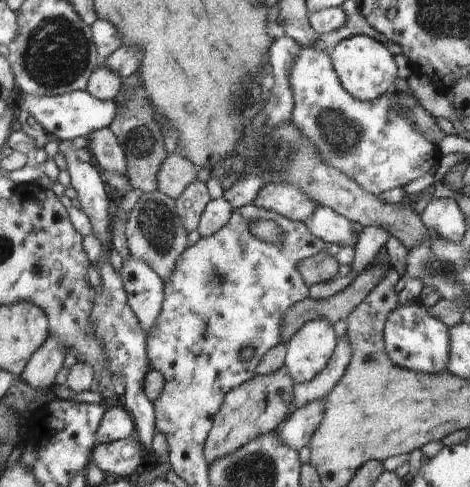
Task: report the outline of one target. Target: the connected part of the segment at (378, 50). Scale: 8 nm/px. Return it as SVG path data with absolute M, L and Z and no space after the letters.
M353 35L338 42L329 55L343 87L360 102L372 102L384 96L396 80L398 70L394 56L386 50L386 46L366 35Z

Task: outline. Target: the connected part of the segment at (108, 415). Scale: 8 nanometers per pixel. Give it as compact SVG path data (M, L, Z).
M112 406L103 414L96 430L96 442L112 442L135 434L132 415L122 406Z

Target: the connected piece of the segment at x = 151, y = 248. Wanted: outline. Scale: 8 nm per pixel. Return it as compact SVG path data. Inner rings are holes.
M158 190L142 193L127 213L125 236L131 254L140 256L140 260L144 260L163 281L175 272L180 256L188 248L188 233L176 212L175 200Z

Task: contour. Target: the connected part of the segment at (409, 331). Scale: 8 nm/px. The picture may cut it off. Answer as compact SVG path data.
M410 304L394 308L384 322L383 337L386 350L392 364L414 370L420 374L442 374L446 371L448 360L451 360L450 328L432 316L430 307L423 304Z

